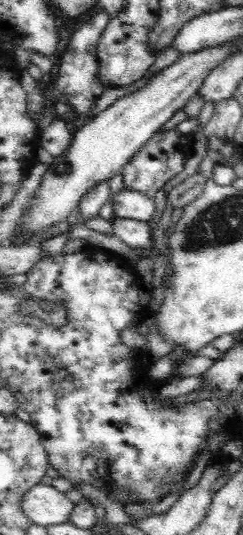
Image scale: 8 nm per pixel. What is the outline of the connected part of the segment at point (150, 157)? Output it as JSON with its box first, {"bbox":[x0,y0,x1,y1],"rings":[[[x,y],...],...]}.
{"bbox":[121,128,193,198],"rings":[[[159,128],[135,153],[129,157],[129,161],[121,169],[122,183],[125,190],[146,194],[153,198],[172,177],[185,169],[185,163],[189,158],[189,150],[193,139],[191,134],[181,133],[176,128],[165,130]]]}

